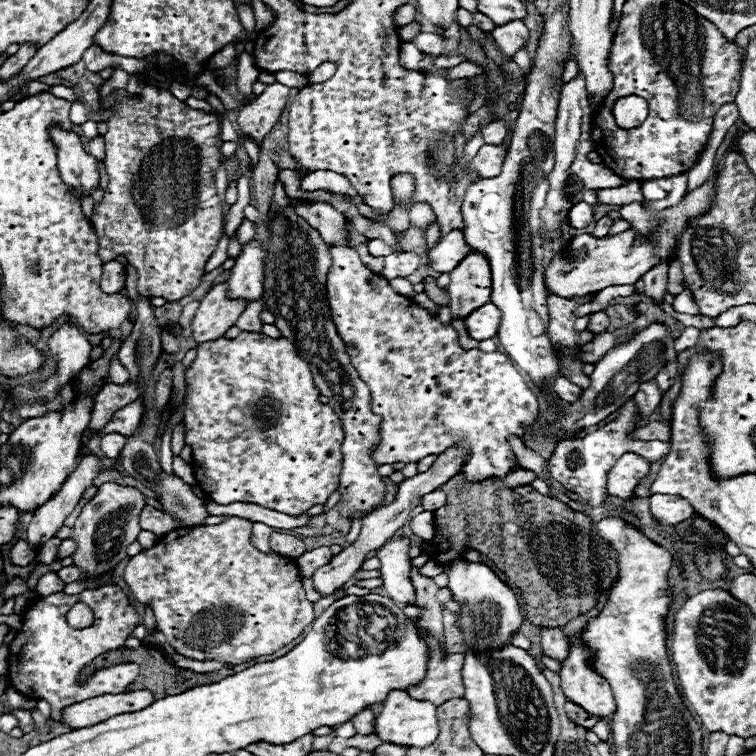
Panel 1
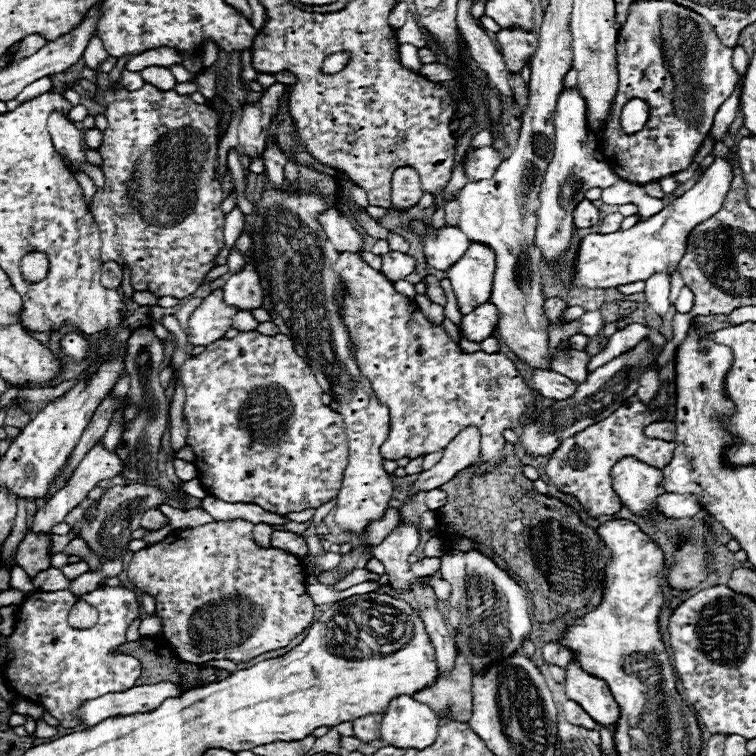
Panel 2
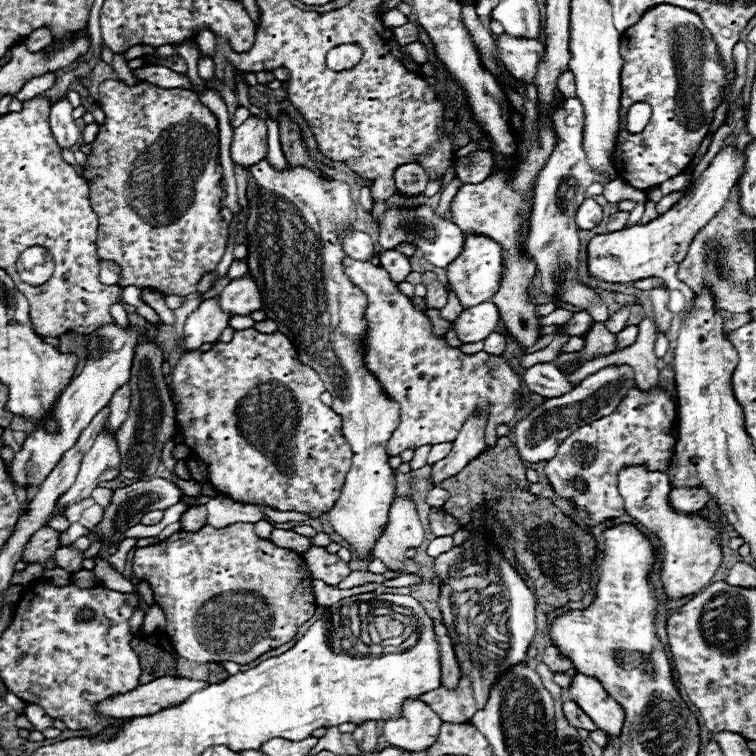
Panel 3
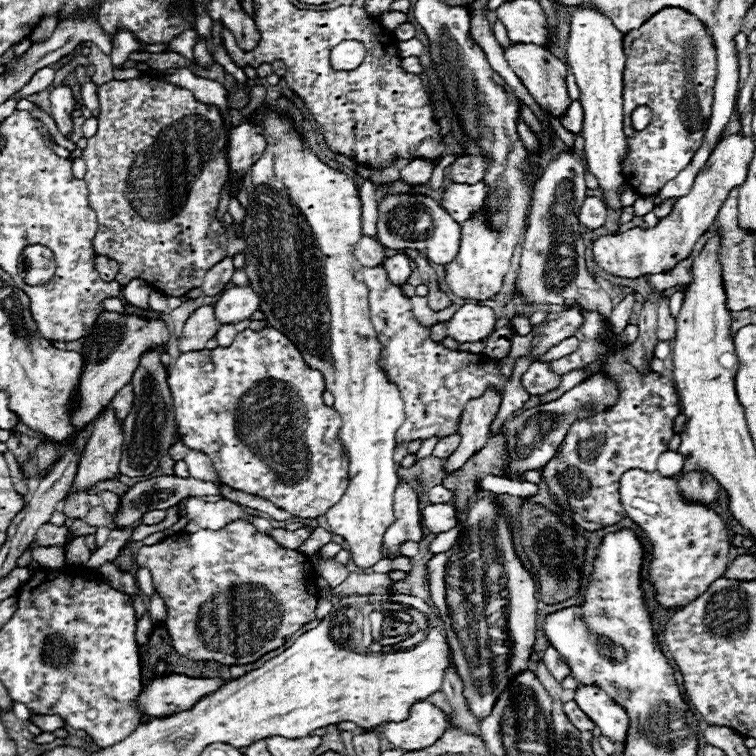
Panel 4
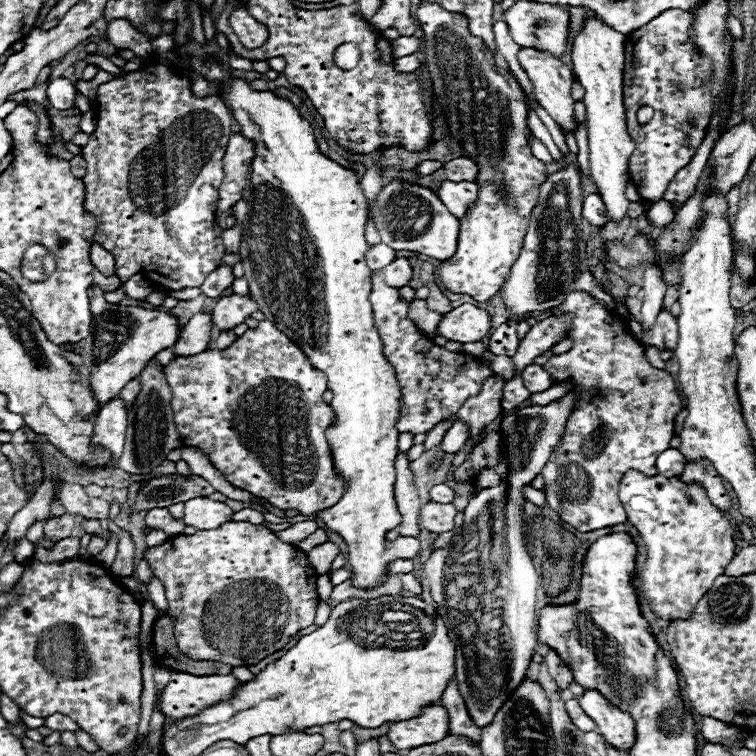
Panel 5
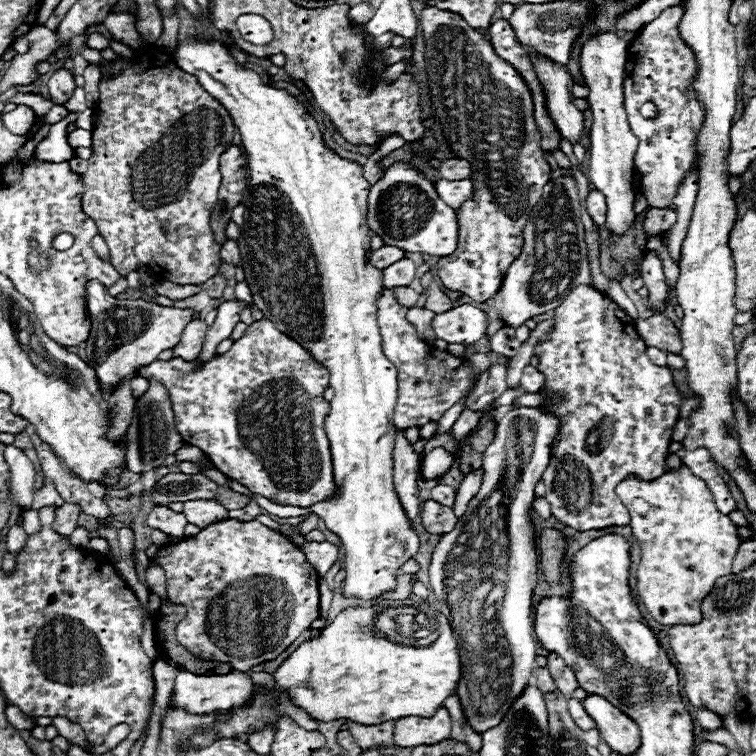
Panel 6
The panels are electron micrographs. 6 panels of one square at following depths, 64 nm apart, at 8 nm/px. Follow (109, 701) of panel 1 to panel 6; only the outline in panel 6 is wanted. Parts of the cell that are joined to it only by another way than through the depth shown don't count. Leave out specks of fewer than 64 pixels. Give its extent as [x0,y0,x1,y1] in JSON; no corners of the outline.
[170,672,254,714]

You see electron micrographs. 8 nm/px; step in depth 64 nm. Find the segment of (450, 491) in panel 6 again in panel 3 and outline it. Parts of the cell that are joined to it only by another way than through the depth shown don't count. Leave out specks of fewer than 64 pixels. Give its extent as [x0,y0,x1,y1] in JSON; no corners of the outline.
[426,488,448,508]

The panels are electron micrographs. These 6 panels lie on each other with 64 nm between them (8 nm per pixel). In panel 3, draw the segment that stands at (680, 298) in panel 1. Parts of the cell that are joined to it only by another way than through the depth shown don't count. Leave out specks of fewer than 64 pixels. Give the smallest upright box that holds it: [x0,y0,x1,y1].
[588,146,744,310]

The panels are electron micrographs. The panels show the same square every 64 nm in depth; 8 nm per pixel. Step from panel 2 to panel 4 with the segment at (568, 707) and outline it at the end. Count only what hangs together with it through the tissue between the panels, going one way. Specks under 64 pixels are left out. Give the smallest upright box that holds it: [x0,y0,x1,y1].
[564,700,596,732]

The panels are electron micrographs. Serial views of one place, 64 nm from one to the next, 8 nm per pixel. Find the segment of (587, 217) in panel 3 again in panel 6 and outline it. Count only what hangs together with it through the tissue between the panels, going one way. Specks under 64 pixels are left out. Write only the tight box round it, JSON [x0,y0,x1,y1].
[586,190,606,226]

